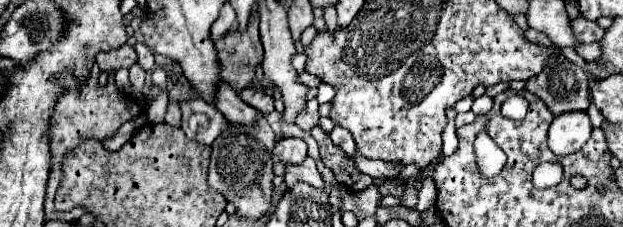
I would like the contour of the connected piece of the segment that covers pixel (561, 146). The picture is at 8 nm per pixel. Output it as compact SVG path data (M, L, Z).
M566 112L556 116L548 130L548 146L556 156L578 152L590 138L592 124L586 112Z

